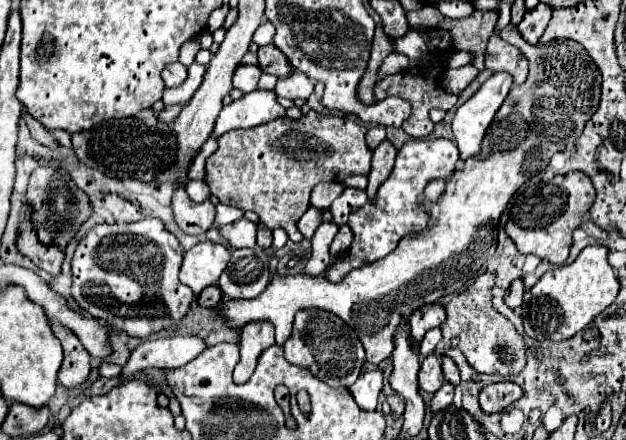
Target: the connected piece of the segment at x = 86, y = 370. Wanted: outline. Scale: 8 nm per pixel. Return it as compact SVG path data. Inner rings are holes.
M52 322L50 328L64 348L64 362L58 370L58 382L66 388L74 388L82 384L90 374L90 354L84 350L80 338L64 324Z

